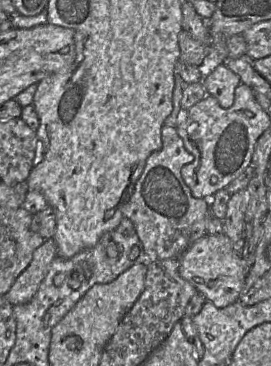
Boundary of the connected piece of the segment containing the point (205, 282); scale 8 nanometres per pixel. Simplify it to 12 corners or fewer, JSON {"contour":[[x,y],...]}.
{"contour":[[224,233],[179,257],[180,276],[217,308],[239,301],[248,271]]}

